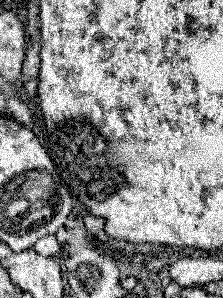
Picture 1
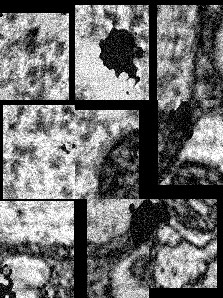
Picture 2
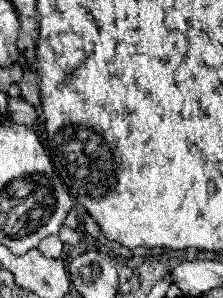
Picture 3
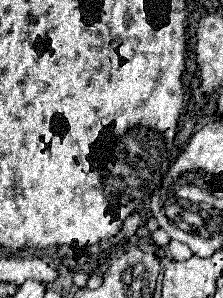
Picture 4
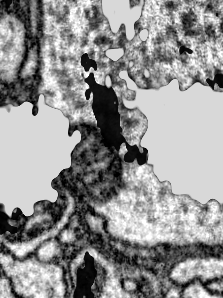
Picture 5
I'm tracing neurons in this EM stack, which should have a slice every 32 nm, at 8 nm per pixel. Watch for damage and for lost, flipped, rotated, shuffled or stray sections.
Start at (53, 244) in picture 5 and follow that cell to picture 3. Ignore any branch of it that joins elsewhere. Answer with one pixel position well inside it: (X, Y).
(52, 248)

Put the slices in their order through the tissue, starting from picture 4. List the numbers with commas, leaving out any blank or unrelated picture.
4, 5, 1, 2, 3

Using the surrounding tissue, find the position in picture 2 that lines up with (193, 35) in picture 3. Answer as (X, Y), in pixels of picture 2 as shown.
(24, 48)

